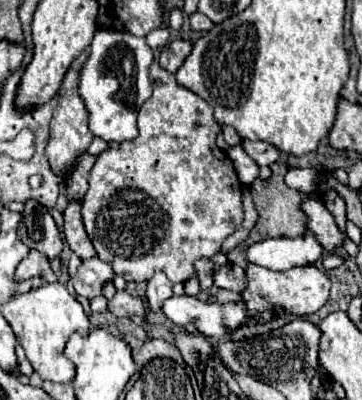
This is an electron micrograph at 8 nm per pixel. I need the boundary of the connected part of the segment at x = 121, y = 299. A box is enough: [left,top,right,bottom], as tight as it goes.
[109,292,149,316]

